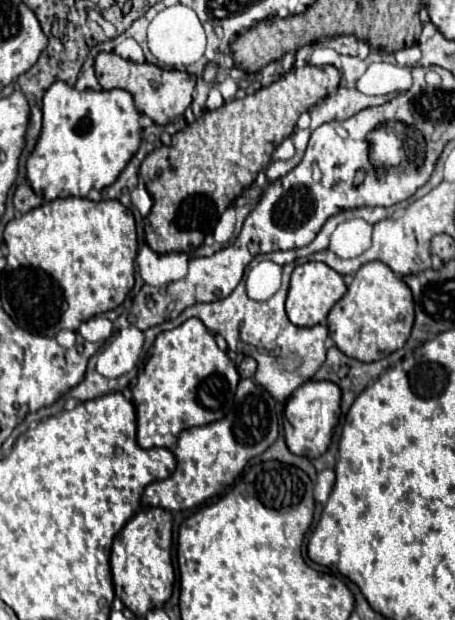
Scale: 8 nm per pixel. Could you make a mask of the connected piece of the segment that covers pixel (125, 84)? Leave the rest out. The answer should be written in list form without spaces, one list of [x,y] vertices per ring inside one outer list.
[[[99,52],[95,58],[95,74],[99,80],[99,86],[103,90],[113,90],[113,88],[123,88],[127,90],[133,100],[135,106],[141,114],[149,116],[155,124],[169,124],[173,122],[177,116],[181,116],[193,100],[193,90],[195,90],[195,78],[187,72],[179,72],[179,70],[163,70],[159,66],[153,64],[135,64],[131,60],[125,60],[113,52]]]

